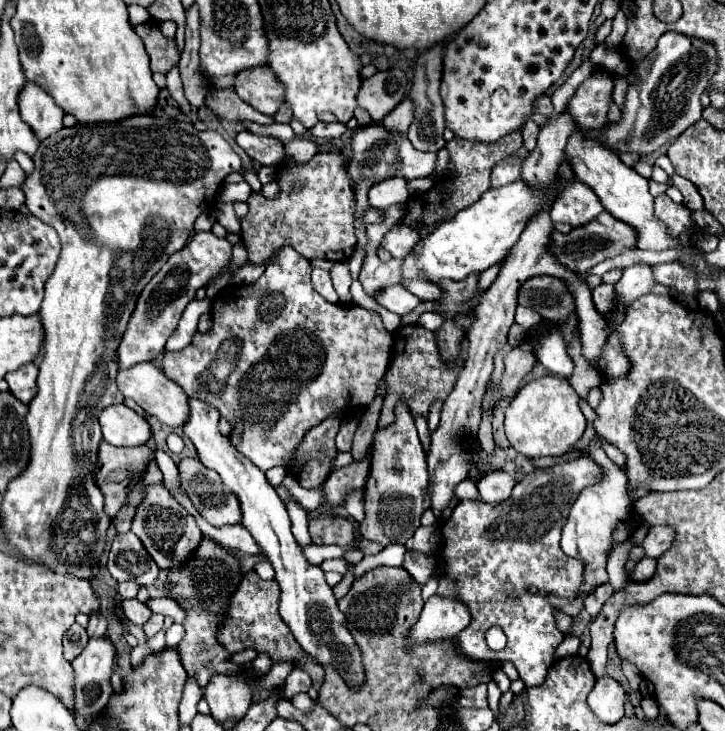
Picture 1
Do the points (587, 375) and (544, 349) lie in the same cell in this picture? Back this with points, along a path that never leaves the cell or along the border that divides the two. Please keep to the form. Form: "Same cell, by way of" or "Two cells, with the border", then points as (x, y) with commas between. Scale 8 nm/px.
Two cells, with the border (568, 379), (568, 377), (571, 377), (571, 372), (574, 372), (573, 361), (571, 360), (571, 357), (568, 355), (569, 345)

